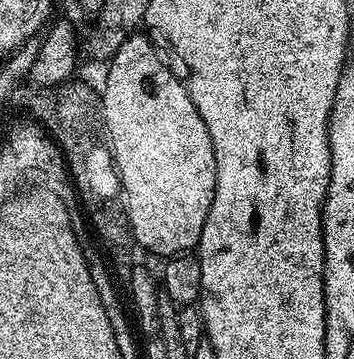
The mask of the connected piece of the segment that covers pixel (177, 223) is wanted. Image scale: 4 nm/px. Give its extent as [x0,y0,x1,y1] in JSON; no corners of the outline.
[101,33,217,257]

